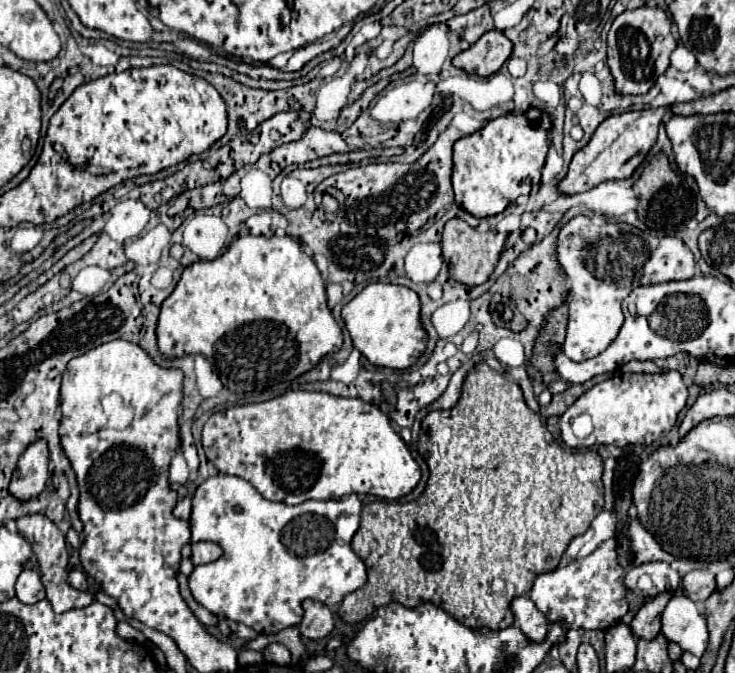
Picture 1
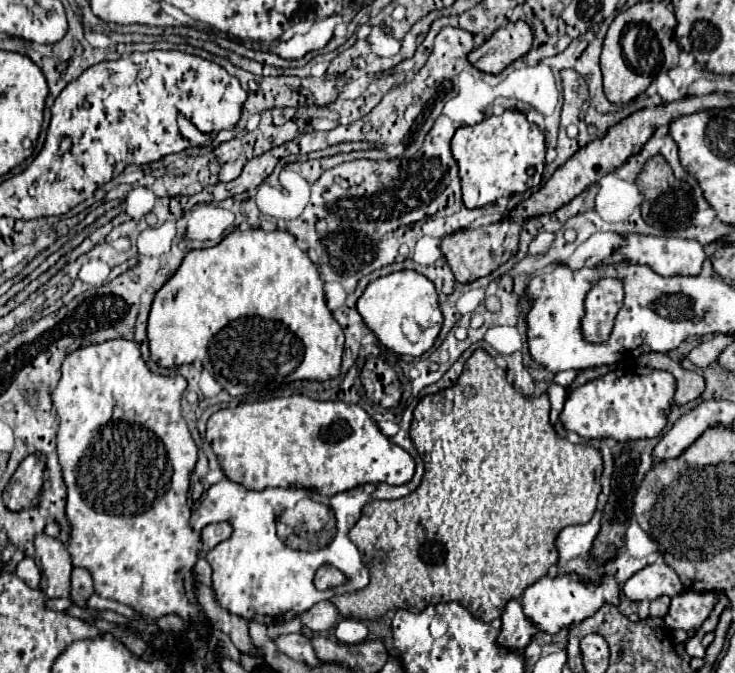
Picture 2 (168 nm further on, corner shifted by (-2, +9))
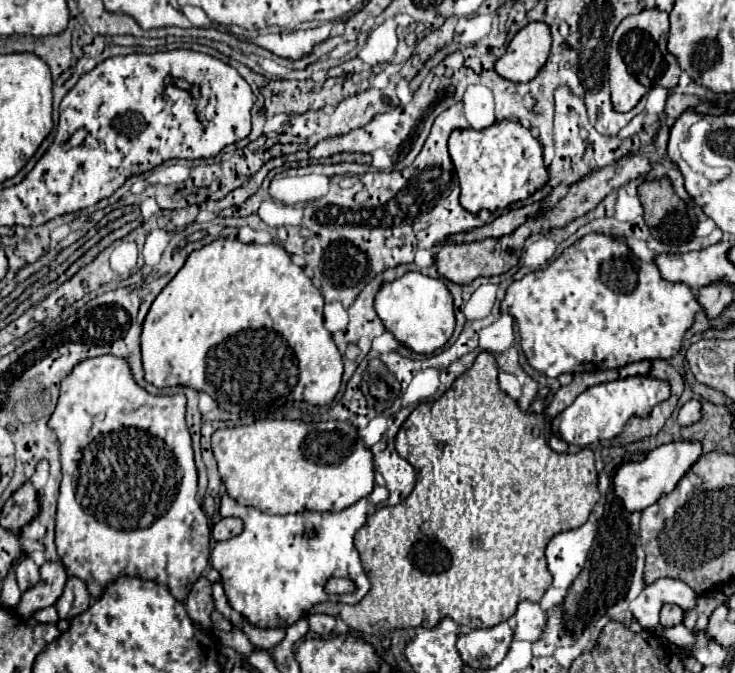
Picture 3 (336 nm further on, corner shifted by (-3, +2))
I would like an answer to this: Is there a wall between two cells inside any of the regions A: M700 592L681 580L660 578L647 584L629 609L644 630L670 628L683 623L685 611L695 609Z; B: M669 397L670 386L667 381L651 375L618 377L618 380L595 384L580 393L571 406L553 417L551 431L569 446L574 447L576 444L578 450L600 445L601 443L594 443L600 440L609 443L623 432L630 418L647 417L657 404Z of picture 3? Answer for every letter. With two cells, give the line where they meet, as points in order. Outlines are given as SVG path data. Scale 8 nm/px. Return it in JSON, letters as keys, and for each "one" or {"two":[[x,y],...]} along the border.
{"A":{"two":[[684,611],[673,603],[667,603],[659,611],[659,626]]},"B":"one"}

